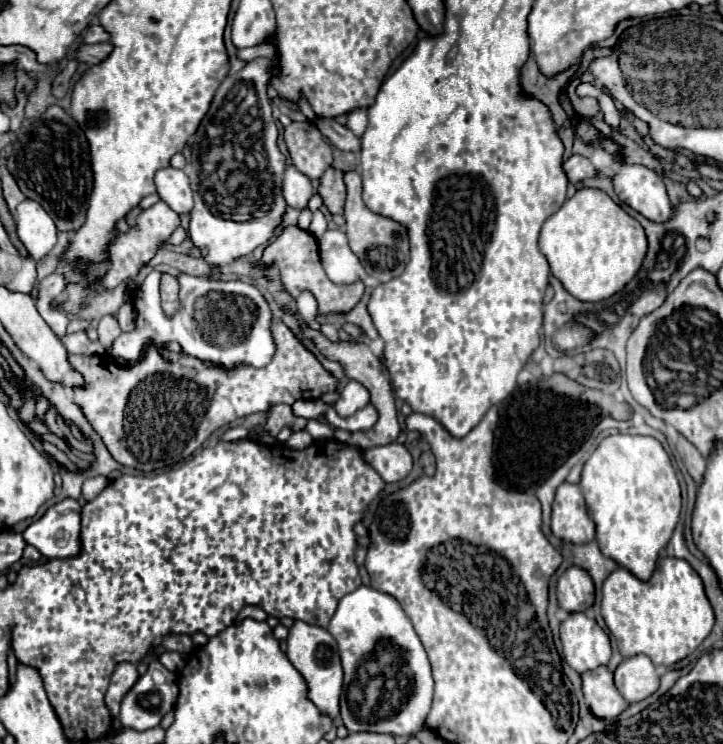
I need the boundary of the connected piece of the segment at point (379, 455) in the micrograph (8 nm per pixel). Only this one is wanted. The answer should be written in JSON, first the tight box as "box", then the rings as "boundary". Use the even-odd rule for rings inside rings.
{"box":[361,442,413,482],"boundary":[[[399,442],[375,446],[375,448],[363,450],[361,454],[363,454],[365,462],[369,462],[385,482],[403,480],[411,472],[411,466],[413,466],[411,454]]]}

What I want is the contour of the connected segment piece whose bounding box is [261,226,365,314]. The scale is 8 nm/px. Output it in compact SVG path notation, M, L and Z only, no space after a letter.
M287 226L283 228L283 232L267 246L267 250L263 252L263 260L261 260L263 268L267 270L271 264L277 264L279 268L279 278L283 288L295 298L299 296L303 290L309 290L317 304L319 304L319 312L321 314L329 314L329 312L349 312L363 296L363 282L353 282L353 284L333 284L319 260L319 248L317 248L317 240L311 232L301 230L299 226Z

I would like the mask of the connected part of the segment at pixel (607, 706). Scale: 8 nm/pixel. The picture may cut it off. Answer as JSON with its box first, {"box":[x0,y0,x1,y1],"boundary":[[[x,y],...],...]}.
{"box":[581,666,627,720],"boundary":[[[607,666],[583,672],[581,680],[585,702],[597,718],[615,720],[627,708],[627,702],[621,698],[613,684],[613,672]]]}

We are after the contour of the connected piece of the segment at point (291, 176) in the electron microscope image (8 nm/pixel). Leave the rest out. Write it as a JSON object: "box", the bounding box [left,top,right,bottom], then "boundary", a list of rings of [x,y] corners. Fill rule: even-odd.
{"box":[283,166,313,210],"boundary":[[[287,166],[285,176],[283,176],[283,198],[291,208],[303,210],[307,208],[309,198],[313,196],[313,186],[311,180],[301,174],[295,166]]]}

